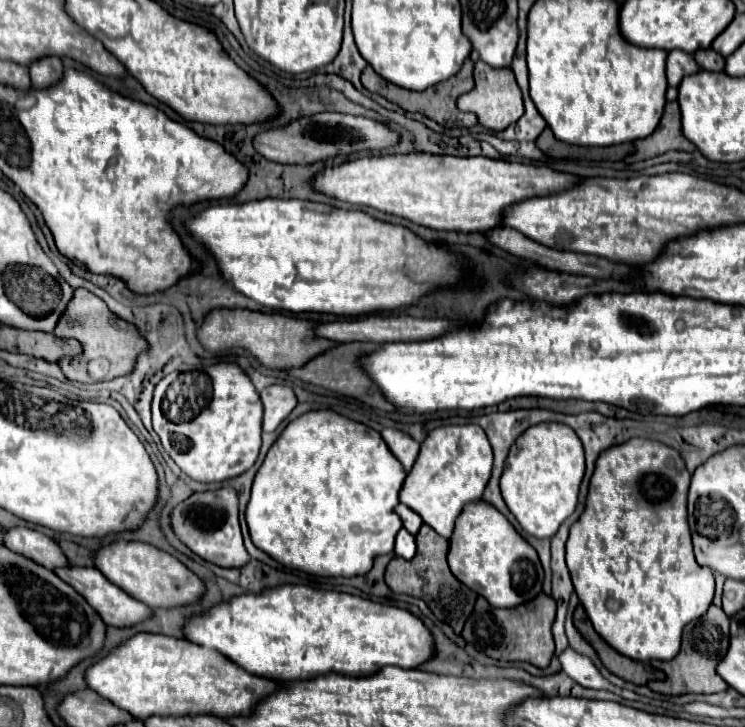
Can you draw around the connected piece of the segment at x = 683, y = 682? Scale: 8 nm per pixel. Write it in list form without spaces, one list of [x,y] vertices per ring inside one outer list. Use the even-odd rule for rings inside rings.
[[[711,604],[709,610],[699,620],[689,622],[685,626],[681,652],[677,654],[677,658],[673,658],[669,662],[653,662],[653,666],[659,668],[665,678],[663,680],[649,680],[647,686],[655,692],[661,692],[661,694],[687,694],[687,692],[715,694],[715,692],[723,692],[729,686],[725,684],[725,680],[719,678],[719,674],[715,672],[715,666],[725,656],[727,648],[729,648],[729,618],[721,608]]]

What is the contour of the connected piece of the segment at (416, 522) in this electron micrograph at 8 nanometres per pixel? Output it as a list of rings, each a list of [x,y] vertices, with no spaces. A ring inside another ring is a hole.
[[[399,504],[397,508],[395,508],[395,512],[399,514],[399,518],[401,518],[401,522],[403,522],[403,528],[409,532],[409,534],[417,534],[419,532],[419,528],[421,528],[421,524],[423,524],[423,520],[421,520],[421,516],[419,514],[415,514],[411,508],[407,508],[405,504]]]

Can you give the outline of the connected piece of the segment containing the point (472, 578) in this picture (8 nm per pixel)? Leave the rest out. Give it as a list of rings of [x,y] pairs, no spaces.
[[[485,500],[465,506],[465,514],[457,518],[457,530],[453,530],[453,538],[449,538],[447,562],[453,576],[473,592],[487,598],[491,606],[513,608],[541,594],[543,568],[535,548],[523,540],[509,520],[499,510],[493,510]]]

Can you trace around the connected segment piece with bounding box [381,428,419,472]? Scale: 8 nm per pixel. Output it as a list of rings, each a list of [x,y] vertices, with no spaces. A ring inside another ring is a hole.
[[[383,428],[381,432],[383,440],[387,442],[389,450],[397,456],[397,460],[405,466],[405,470],[409,472],[417,454],[419,454],[419,442],[415,442],[409,434],[395,430],[395,428]]]

